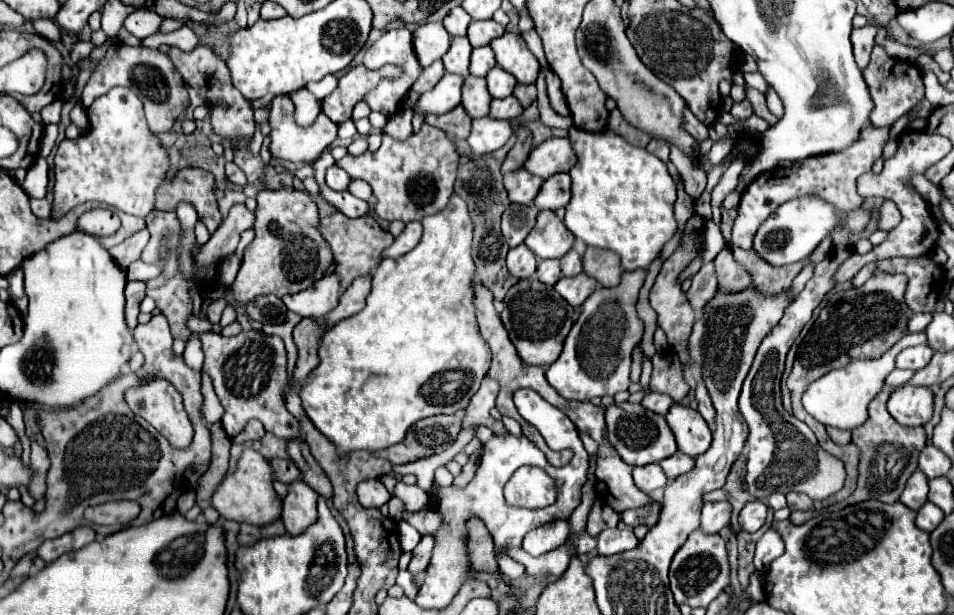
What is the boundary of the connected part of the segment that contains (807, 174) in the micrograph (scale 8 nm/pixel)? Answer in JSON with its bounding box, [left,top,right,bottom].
[731,125,891,249]

